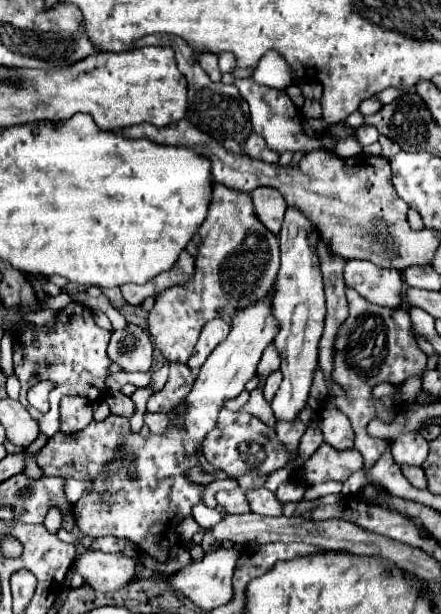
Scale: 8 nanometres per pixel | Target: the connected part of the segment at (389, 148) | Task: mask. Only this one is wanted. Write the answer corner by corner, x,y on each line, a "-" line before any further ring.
383,135
379,137
379,143
381,143
381,147
383,147
383,153
381,153
381,155
383,155
385,159
391,159
393,155
397,155
397,153
401,151
401,147
399,147
397,143
393,143
391,139
387,139
387,137
383,137

